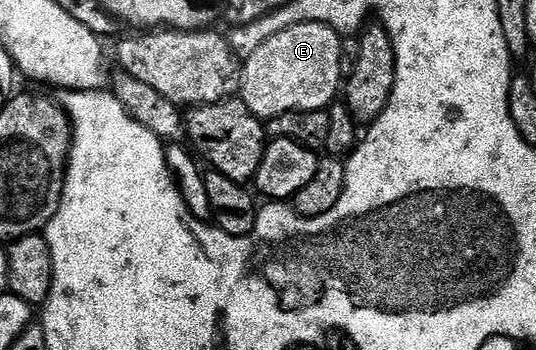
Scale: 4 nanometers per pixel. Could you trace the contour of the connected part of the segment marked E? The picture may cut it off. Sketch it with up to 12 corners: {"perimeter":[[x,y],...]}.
{"perimeter":[[301,21],[244,58],[239,99],[256,117],[328,110],[341,37]]}

